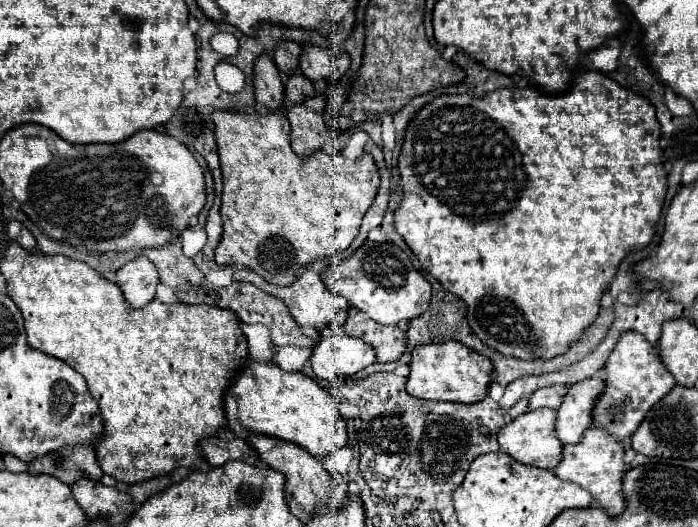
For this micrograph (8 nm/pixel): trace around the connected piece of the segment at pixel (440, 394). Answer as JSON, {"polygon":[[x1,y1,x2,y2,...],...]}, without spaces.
{"polygon":[[461,342,417,346,411,354,409,366,411,366,411,374,407,380,407,392,411,396,423,400,459,402,459,404,481,402,489,392,491,372,493,372,493,364,489,362,489,358,469,350]]}

